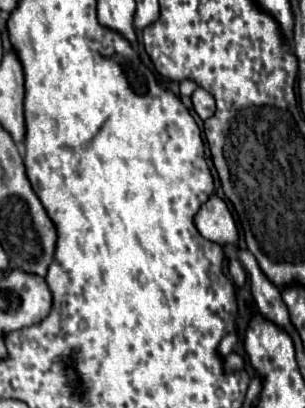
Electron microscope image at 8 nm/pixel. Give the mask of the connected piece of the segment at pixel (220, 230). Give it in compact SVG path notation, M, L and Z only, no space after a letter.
M217 195L209 197L209 201L199 209L195 217L195 225L205 239L215 241L219 245L237 247L237 241L239 241L237 225L227 203L221 197Z

